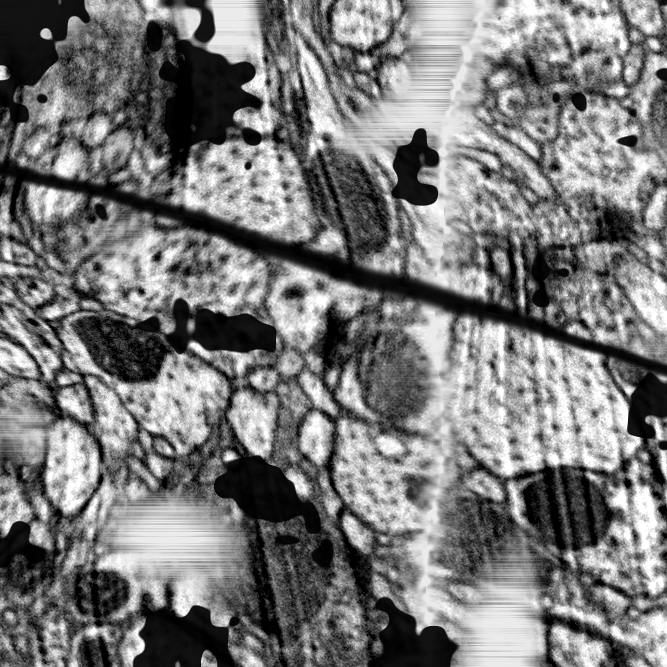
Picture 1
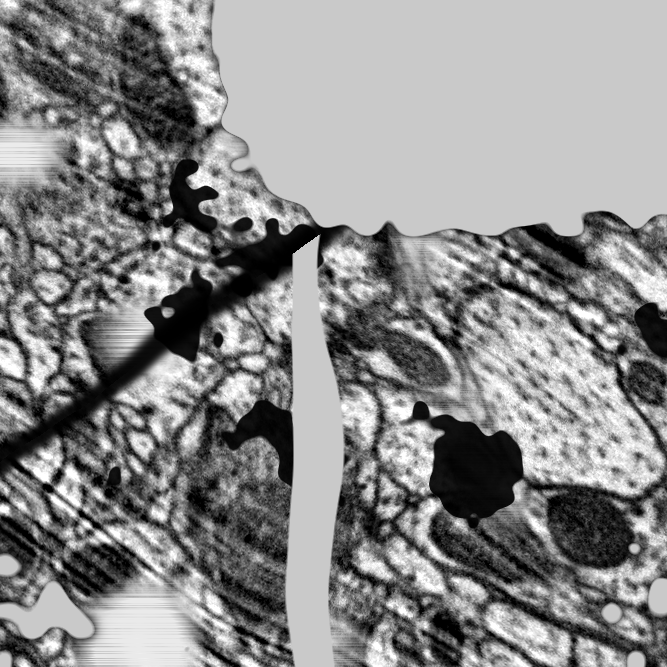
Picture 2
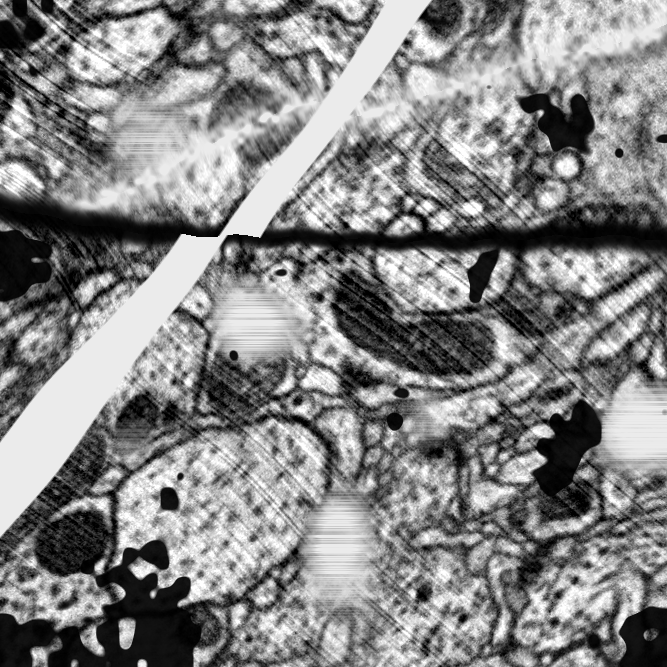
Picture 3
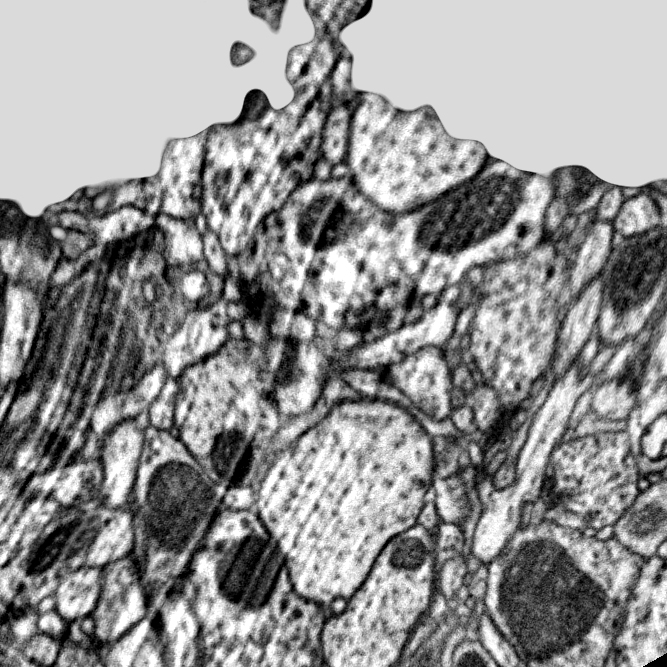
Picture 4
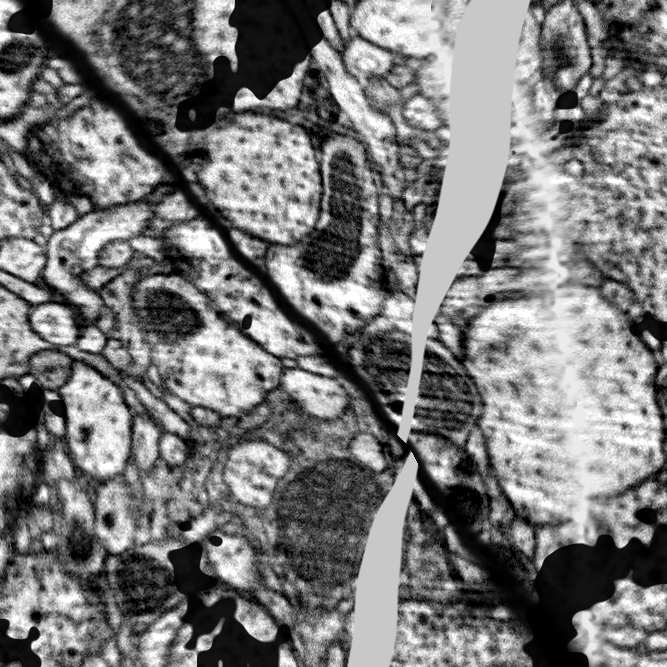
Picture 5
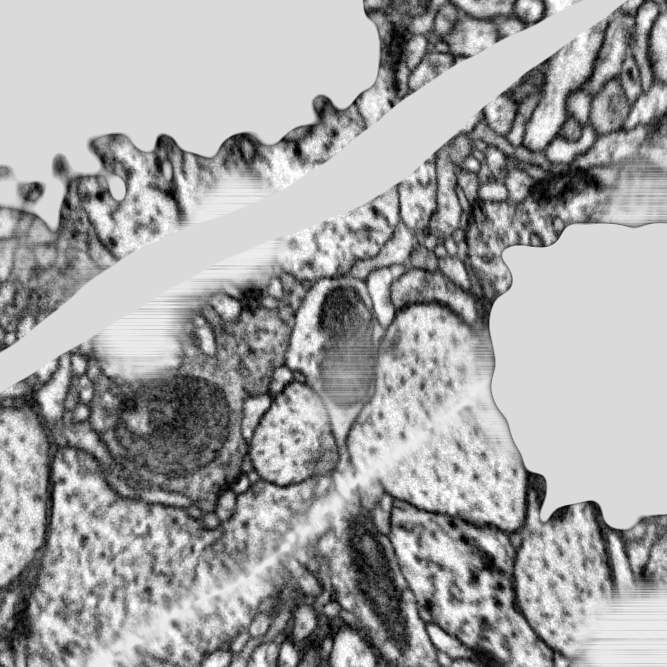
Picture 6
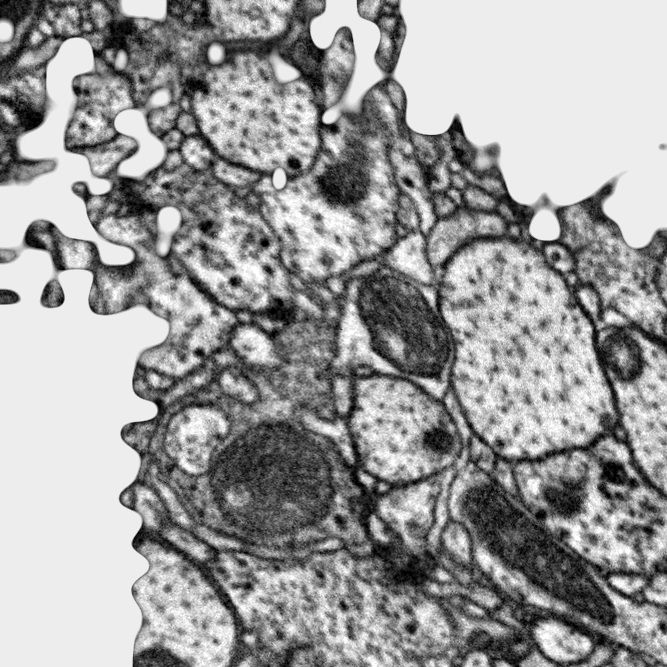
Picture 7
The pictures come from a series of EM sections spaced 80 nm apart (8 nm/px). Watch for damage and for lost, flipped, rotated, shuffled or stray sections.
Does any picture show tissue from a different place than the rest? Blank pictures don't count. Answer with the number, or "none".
none

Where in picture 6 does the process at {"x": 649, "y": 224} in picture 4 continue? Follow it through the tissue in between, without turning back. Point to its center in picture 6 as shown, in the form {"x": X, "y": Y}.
{"x": 472, "y": 38}

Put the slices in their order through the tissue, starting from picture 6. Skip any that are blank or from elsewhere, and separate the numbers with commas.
6, 7, 5, 3, 1, 2, 4

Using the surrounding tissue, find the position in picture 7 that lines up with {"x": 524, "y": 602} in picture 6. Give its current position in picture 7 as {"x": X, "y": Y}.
{"x": 654, "y": 482}

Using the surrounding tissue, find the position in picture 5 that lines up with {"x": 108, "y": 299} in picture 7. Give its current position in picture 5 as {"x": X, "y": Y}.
{"x": 160, "y": 345}

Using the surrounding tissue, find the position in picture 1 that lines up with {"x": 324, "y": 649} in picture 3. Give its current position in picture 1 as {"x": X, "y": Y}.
{"x": 622, "y": 269}

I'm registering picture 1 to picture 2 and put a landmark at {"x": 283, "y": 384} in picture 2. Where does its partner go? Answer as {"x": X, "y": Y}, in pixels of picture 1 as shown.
{"x": 295, "y": 407}

